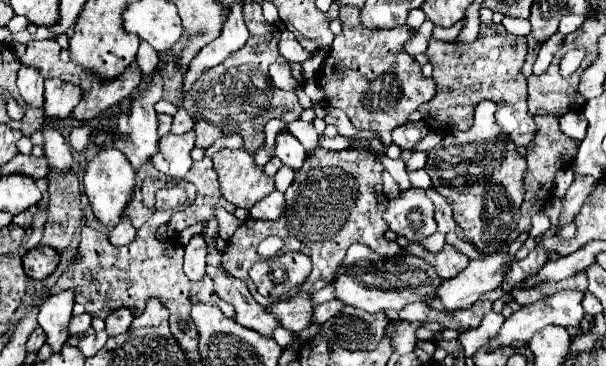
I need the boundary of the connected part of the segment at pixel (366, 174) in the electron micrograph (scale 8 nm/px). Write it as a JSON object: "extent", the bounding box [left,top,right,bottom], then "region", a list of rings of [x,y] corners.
{"extent":[223,149,399,299],"region":[[[315,149],[301,171],[295,173],[293,183],[285,191],[285,211],[277,221],[259,221],[247,219],[229,239],[227,249],[223,251],[225,269],[247,283],[249,291],[253,291],[255,283],[249,277],[249,269],[259,261],[257,247],[263,239],[275,235],[285,241],[283,251],[301,251],[311,257],[313,271],[305,279],[305,283],[293,287],[283,299],[293,297],[297,291],[315,293],[325,285],[333,283],[333,275],[337,275],[337,267],[345,257],[349,245],[361,243],[371,247],[371,251],[379,255],[399,255],[399,245],[385,239],[389,231],[389,223],[385,223],[383,213],[387,207],[387,197],[383,195],[383,163],[369,151],[359,149]]]}

